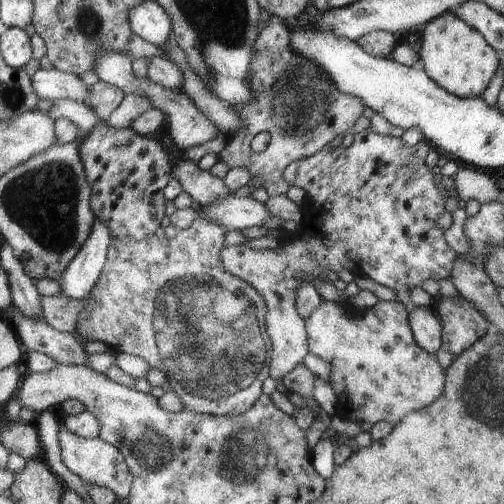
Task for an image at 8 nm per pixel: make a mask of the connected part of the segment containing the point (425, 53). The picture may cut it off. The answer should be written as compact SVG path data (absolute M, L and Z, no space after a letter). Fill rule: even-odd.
M445 11L427 22L422 32L422 46L419 50L420 66L444 90L462 98L479 97L500 69L498 54L491 43L484 40L480 31L474 30L452 11Z

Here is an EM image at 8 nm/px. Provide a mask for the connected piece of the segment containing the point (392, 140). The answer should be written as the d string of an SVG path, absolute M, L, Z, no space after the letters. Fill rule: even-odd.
M369 127L355 134L354 142L347 148L338 146L334 149L328 146L328 150L300 158L283 170L283 177L291 187L300 187L307 194L302 206L304 222L300 222L294 232L284 232L280 250L254 250L245 243L224 248L224 266L237 277L251 282L268 303L266 328L272 339L272 378L278 379L288 374L309 353L305 319L298 314L296 306L300 284L312 284L323 300L346 303L344 291L338 290L333 281L319 279L318 272L348 270L353 275L360 275L360 278L371 278L396 292L396 302L409 309L412 289L428 279L436 282L451 278L458 255L448 246L445 230L436 226L436 220L444 212L444 200L432 182L430 170L426 168L424 158L428 152L430 146L426 140L408 145L401 137L383 135Z

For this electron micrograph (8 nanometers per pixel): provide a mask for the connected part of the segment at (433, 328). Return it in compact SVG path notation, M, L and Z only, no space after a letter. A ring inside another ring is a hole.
M420 306L410 309L410 324L416 342L430 354L443 345L442 321L432 307Z

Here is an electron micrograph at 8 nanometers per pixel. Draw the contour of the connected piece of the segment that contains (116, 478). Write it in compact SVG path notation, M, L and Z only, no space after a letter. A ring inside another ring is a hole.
M62 427L58 432L58 440L60 443L61 457L64 466L77 474L87 484L98 484L98 486L106 486L110 488L114 494L118 494L125 501L130 494L133 478L132 472L128 470L128 464L124 460L124 456L116 446L108 444L100 437L87 439L72 434L68 428Z

